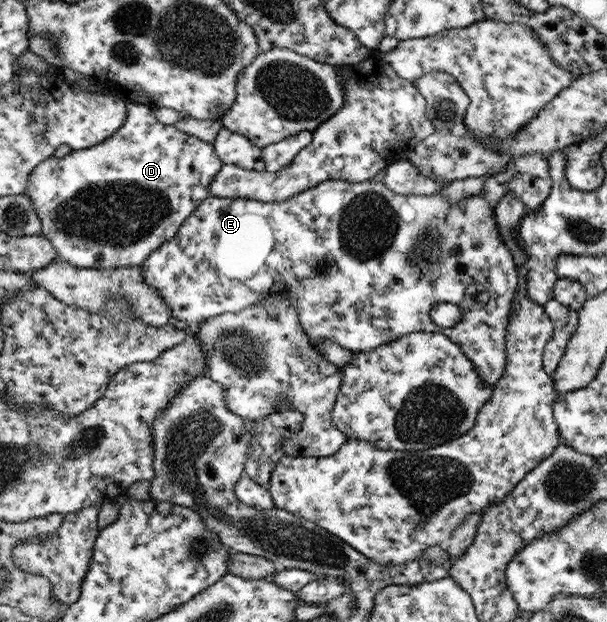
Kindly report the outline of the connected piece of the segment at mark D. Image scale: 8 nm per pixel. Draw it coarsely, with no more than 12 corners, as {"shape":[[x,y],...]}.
{"shape":[[153,108],[25,195],[72,267],[140,267],[211,196],[216,148]]}

